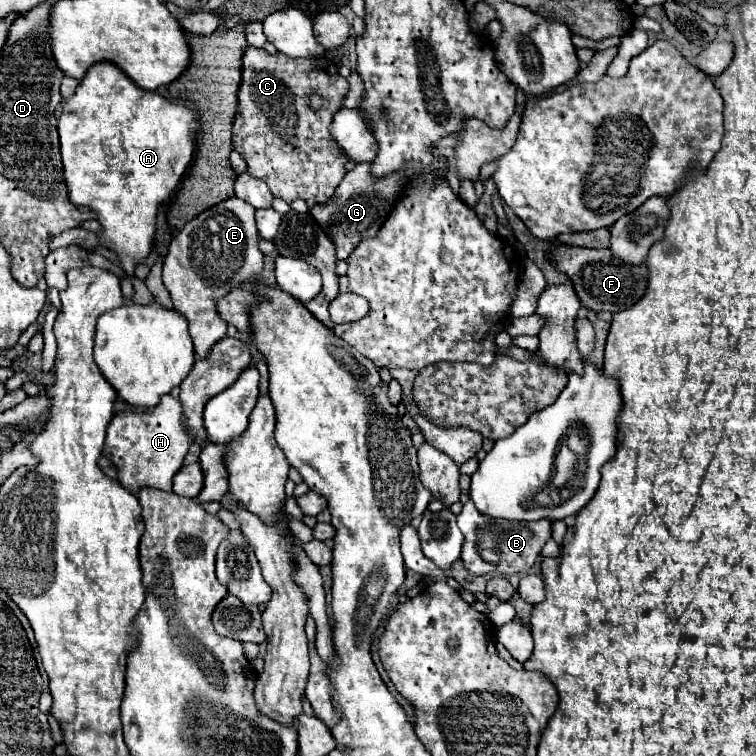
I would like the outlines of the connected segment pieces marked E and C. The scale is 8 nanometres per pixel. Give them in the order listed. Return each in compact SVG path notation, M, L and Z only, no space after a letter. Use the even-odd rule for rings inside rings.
M230 197L198 217L172 239L164 257L164 285L174 301L174 309L186 317L190 337L198 359L206 359L212 345L226 337L226 321L216 311L216 299L232 287L252 283L262 271L262 253L258 249L258 231L254 207L238 197Z
M248 45L246 47L246 51L244 51L244 55L242 55L242 81L240 81L240 89L238 89L238 111L236 111L236 117L234 117L234 127L232 127L232 147L246 159L246 163L248 163L248 173L252 175L252 177L258 177L258 179L262 179L268 187L270 187L270 191L272 191L272 195L274 197L280 197L280 199L284 199L286 203L292 203L292 201L296 201L296 199L304 199L304 201L308 201L308 199L312 199L314 203L326 203L328 199L332 199L332 195L334 195L334 191L336 191L336 187L340 185L340 181L342 181L342 177L344 177L344 165L348 163L348 159L344 157L344 153L336 147L336 143L330 139L330 123L332 123L332 117L334 117L334 113L340 109L340 105L342 105L342 99L344 99L344 95L348 93L348 81L344 79L344 77L340 77L334 69L332 69L332 63L326 59L326 57L310 57L310 59L292 59L292 57L288 57L288 55L284 55L284 53L276 53L276 55L270 55L270 53L266 53L264 49L258 49L258 47L252 47L252 45ZM310 93L318 93L318 95L322 95L324 97L324 107L320 109L320 111L312 111L312 109L306 109L306 97L310 95Z

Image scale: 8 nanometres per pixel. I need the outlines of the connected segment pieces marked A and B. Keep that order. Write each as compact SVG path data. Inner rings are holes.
M112 63L92 65L76 93L62 103L58 133L70 201L74 205L92 207L98 213L98 221L104 227L98 239L120 257L120 267L126 275L132 275L140 259L148 257L152 249L158 207L174 193L192 161L196 131L198 123L194 111L182 103L172 103L154 91L140 89Z
M470 499L464 503L462 513L458 515L458 527L464 533L464 545L462 545L460 559L472 575L526 573L534 565L534 561L540 555L546 541L552 537L552 521L548 521L548 519L540 519L540 521L532 521L532 523L506 521L506 519L490 521L478 513L478 509L474 507L474 503ZM486 551L492 551L492 555L496 555L496 557L486 559L484 557Z

